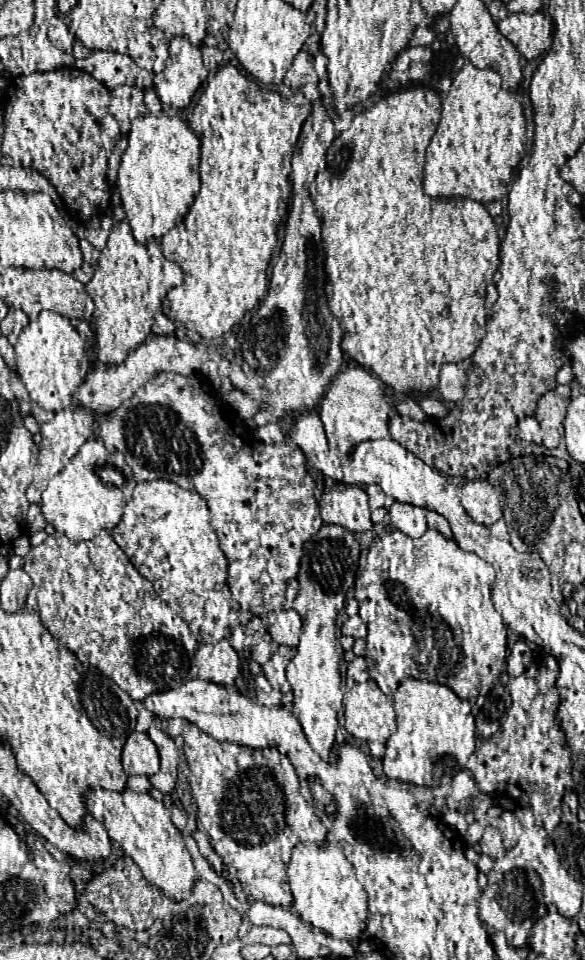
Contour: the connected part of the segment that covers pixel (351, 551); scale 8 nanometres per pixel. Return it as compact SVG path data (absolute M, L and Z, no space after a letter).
M324 524L306 544L302 566L296 576L298 594L292 608L302 616L302 634L294 656L286 666L286 678L292 686L292 712L298 716L308 744L326 760L334 760L338 710L342 706L339 661L336 652L336 614L346 604L346 592L356 580L360 546L356 536L338 526Z

